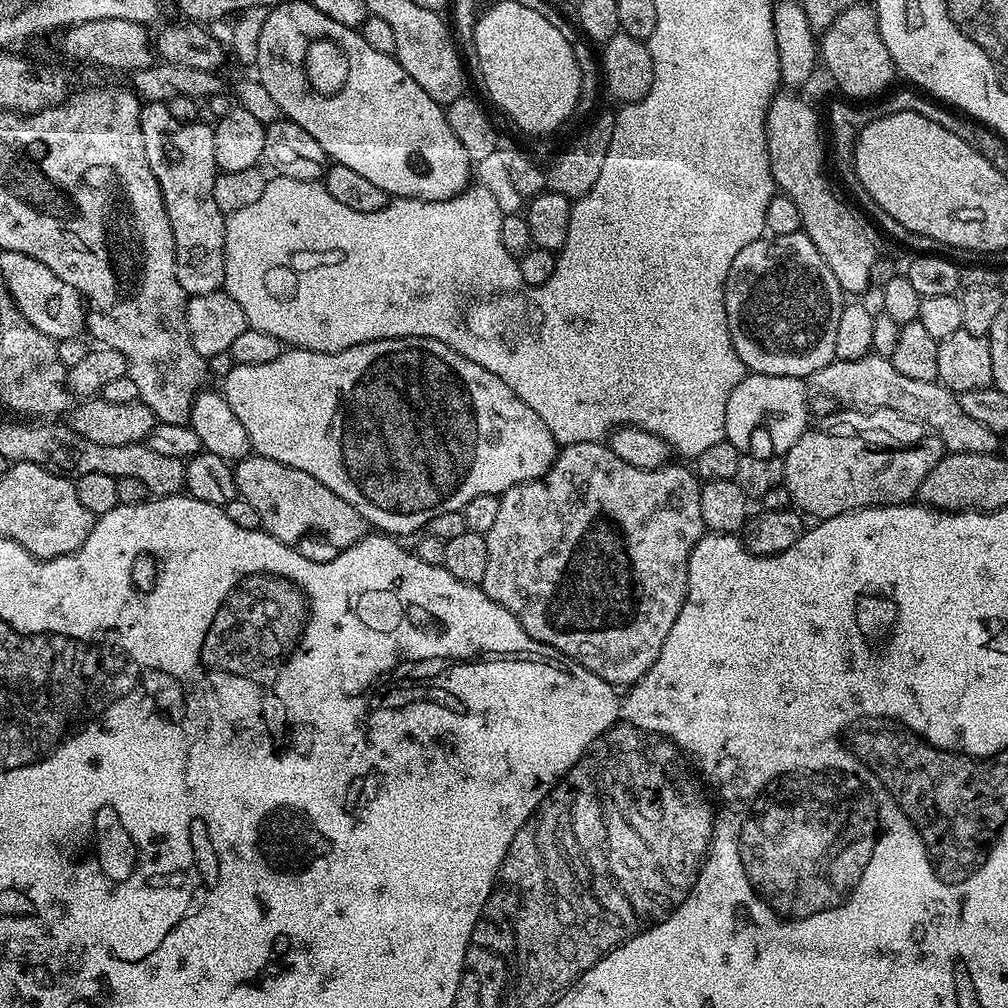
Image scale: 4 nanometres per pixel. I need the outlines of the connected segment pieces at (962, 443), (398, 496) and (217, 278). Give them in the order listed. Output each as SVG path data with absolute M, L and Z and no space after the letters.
M869 354L857 360L837 358L811 376L810 384L815 391L817 388L822 395L837 400L836 404L840 406L900 411L924 425L931 435L937 436L948 452L996 452L999 444L1002 444L1001 437L986 430L982 422L970 418L970 414L962 410L957 393L936 380L921 382L915 378L906 378L906 374L894 370L891 359L882 356Z
M399 337L397 340L371 340L365 344L359 344L341 352L311 352L305 348L289 347L281 351L274 362L265 362L263 366L246 366L238 364L222 382L222 395L238 414L238 422L246 426L246 434L252 443L252 452L258 456L265 456L274 462L282 462L286 466L294 466L294 470L306 470L310 478L318 478L326 490L334 490L338 498L346 498L358 514L367 520L373 529L384 534L391 534L396 538L408 536L411 532L419 533L427 529L430 518L447 512L458 512L464 509L466 502L478 498L478 494L490 494L499 496L500 493L510 490L510 486L525 484L531 480L537 480L539 476L545 476L550 466L556 460L558 445L550 434L546 422L498 378L498 374L490 374L478 363L470 358L463 357L450 346L444 345L434 338L428 337Z
M145 103L140 109L142 126L142 146L146 146L146 160L160 187L160 193L174 230L174 254L178 286L188 296L201 296L221 291L224 283L224 212L214 203L214 182L218 175L214 158L214 127L211 123L197 122L187 124L172 117L167 104Z

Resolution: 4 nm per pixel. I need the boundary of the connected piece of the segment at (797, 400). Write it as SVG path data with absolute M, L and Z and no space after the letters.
M757 372L744 375L726 402L725 437L744 454L751 449L748 447L752 444L752 435L764 427L772 443L771 451L776 454L788 452L790 446L794 446L794 442L798 442L798 438L809 431L808 392L809 385L799 376L771 376Z

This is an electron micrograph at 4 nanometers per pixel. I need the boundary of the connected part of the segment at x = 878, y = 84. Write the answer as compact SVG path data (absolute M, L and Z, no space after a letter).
M858 2L848 10L844 10L830 24L824 33L821 33L819 43L820 58L841 92L848 95L849 99L864 102L881 97L891 89L890 85L897 77L896 64L890 56L890 50L880 36L880 27L877 25L877 14L873 5Z

